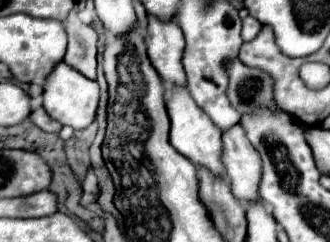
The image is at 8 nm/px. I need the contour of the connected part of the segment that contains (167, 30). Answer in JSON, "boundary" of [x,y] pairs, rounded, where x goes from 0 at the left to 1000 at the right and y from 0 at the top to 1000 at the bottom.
{"boundary":[[[448,66],[448,140],[442,190],[461,273],[485,306],[503,355],[564,355],[564,289],[552,264],[564,165],[533,91],[497,99],[479,74]]]}

